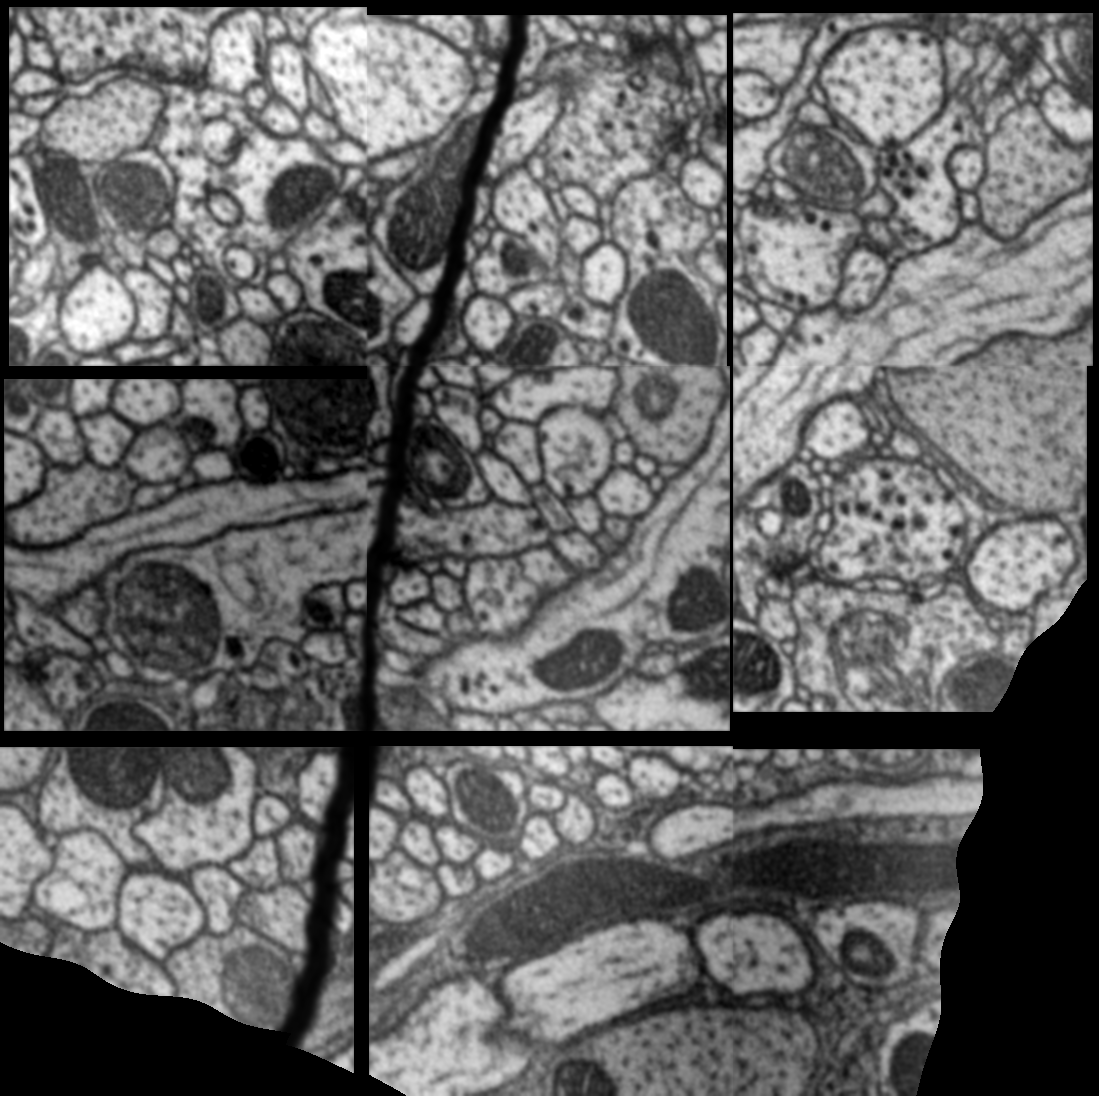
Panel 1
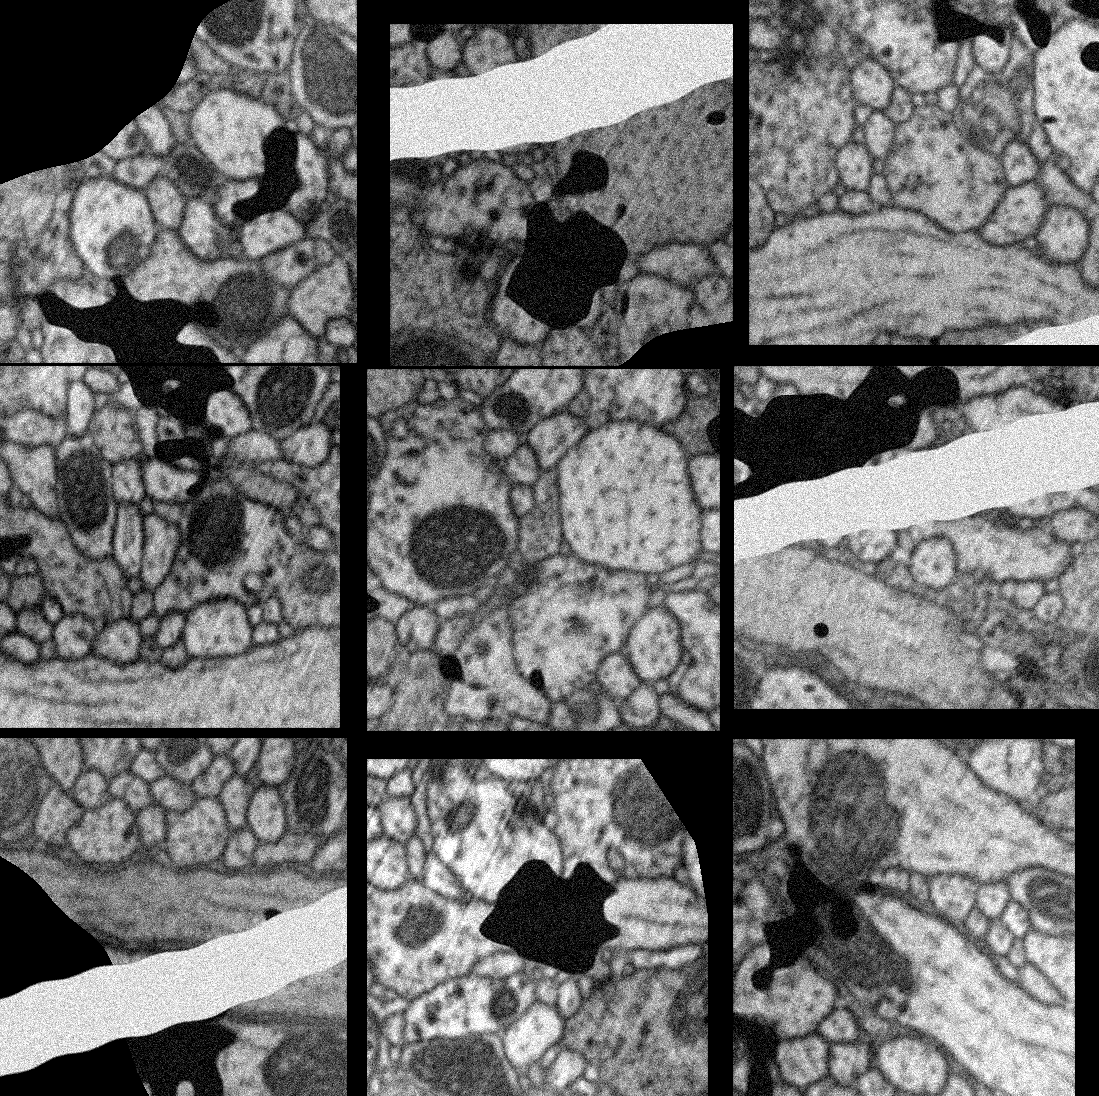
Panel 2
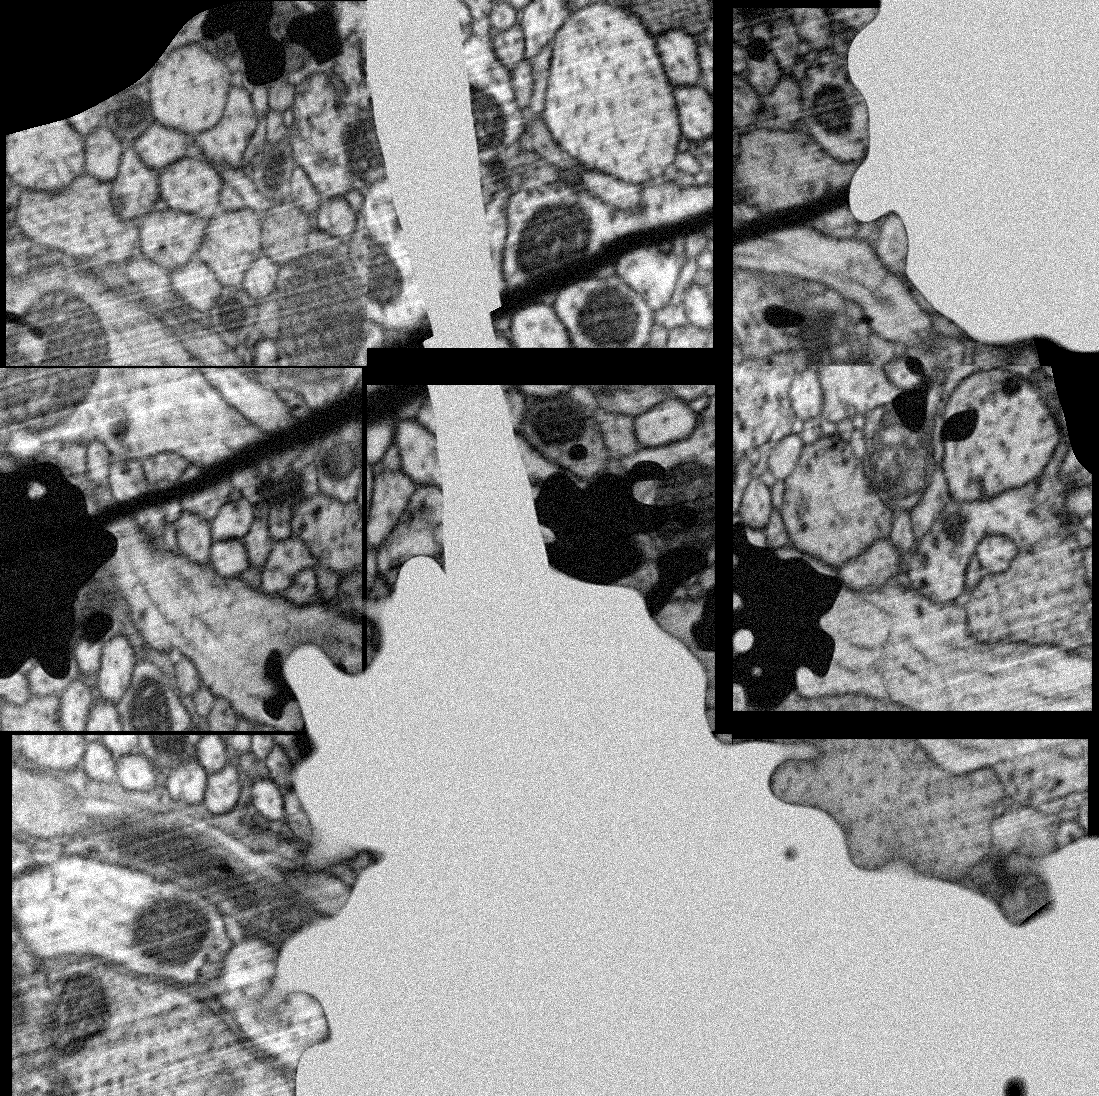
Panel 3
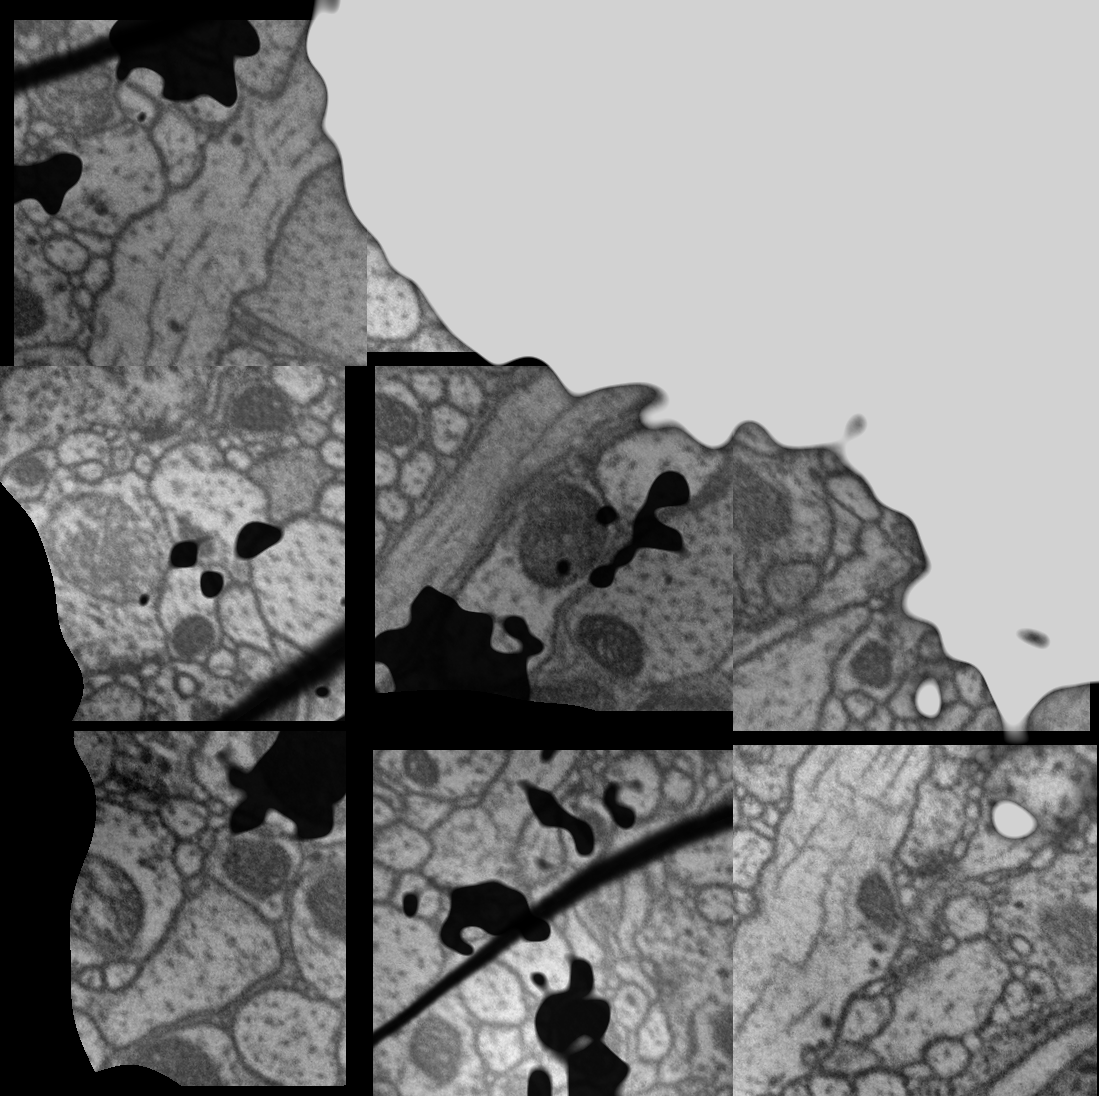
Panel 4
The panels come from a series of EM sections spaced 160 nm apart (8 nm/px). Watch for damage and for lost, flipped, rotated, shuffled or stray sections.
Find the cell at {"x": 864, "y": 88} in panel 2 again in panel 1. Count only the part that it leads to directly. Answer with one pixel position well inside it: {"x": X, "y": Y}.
{"x": 704, "y": 184}

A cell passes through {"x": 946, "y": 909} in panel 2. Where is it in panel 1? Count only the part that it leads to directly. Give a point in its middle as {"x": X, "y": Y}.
{"x": 330, "y": 649}

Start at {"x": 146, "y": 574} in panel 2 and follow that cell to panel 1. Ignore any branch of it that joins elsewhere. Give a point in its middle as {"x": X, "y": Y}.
{"x": 517, "y": 444}

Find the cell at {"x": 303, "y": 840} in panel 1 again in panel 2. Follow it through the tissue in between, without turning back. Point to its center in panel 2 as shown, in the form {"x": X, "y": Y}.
{"x": 847, "y": 1062}

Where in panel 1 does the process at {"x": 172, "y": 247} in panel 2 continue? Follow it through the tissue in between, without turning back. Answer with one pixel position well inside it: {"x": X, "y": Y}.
{"x": 70, "y": 501}

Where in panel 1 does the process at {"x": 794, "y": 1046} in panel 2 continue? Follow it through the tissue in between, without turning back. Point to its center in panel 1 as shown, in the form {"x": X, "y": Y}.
{"x": 259, "y": 870}

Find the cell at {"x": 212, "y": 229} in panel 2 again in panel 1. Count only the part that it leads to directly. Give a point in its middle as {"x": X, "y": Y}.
{"x": 108, "y": 436}

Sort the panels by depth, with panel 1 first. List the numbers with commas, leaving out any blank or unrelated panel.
1, 3, 4, 2

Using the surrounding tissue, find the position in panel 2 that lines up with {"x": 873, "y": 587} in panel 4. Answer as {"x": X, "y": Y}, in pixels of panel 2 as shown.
{"x": 18, "y": 477}

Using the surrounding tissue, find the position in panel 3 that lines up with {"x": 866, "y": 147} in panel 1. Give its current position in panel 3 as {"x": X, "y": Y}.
{"x": 941, "y": 472}

